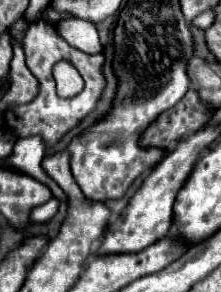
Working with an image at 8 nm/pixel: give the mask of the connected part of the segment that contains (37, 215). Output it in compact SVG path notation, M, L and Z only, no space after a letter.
M52 197L46 204L38 206L30 213L33 222L47 223L58 212L60 202L56 197Z

